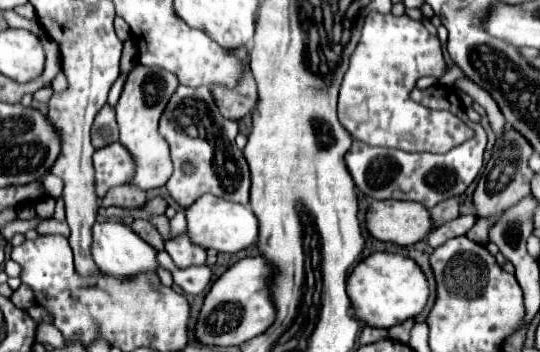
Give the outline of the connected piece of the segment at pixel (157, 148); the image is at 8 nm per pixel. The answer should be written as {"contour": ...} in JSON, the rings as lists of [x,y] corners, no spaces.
{"contour":[[[135,66],[131,70],[127,84],[123,88],[123,94],[115,106],[117,124],[121,130],[121,144],[127,148],[127,152],[135,160],[135,174],[131,176],[129,184],[139,186],[141,190],[165,186],[165,182],[169,180],[169,176],[173,172],[167,140],[163,140],[163,136],[159,136],[159,118],[163,114],[163,108],[167,106],[167,100],[177,90],[177,86],[179,86],[177,76],[167,70]]]}

